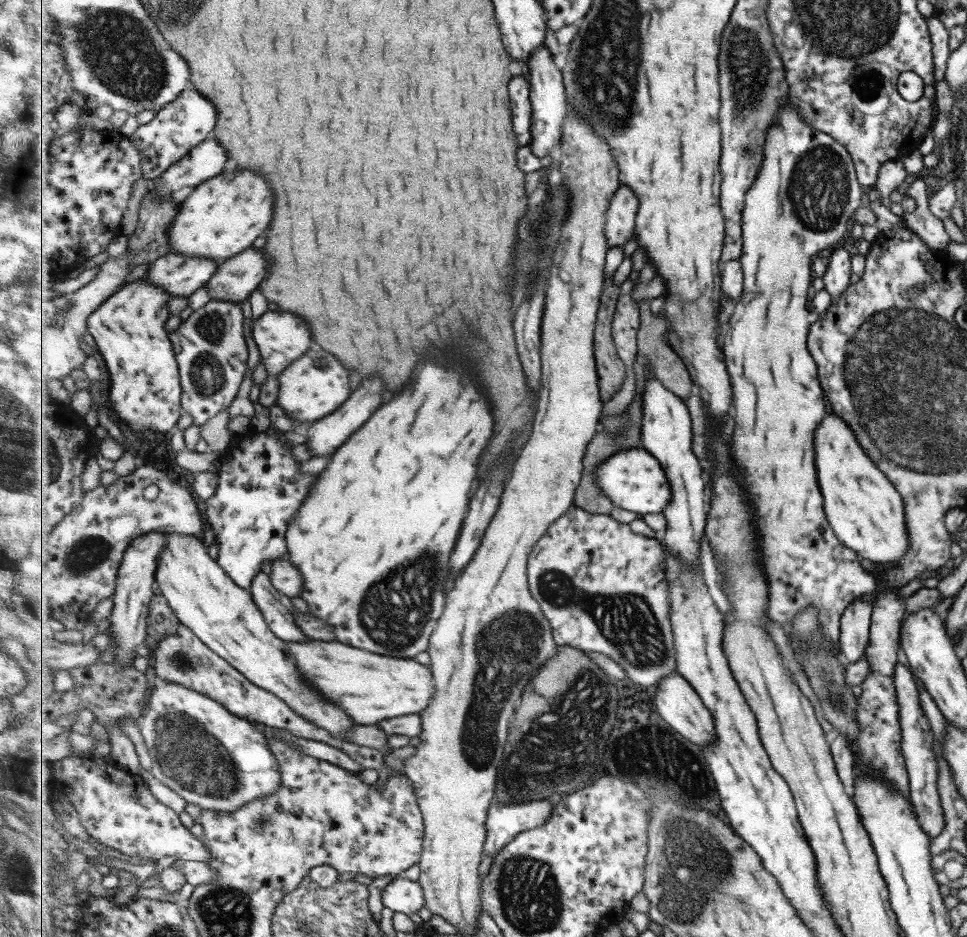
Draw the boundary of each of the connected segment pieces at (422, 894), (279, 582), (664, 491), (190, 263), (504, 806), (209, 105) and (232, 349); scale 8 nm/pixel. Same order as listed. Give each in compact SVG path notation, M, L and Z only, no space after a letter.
M402 876L390 882L383 890L382 901L394 911L416 914L426 907L426 891L420 881Z
M284 556L272 562L271 579L278 590L292 598L302 597L302 592L305 592L306 577L300 567L296 567L289 557Z
M636 445L630 450L621 450L598 467L598 484L602 486L604 494L610 496L616 507L631 510L632 512L647 514L660 514L668 510L674 498L672 482L664 464L646 448Z
M172 251L154 262L148 270L151 282L162 285L173 298L188 298L206 286L221 268L221 262L185 256Z
M556 799L524 803L494 802L489 811L484 855L498 857L522 832L546 825L556 809Z
M192 87L184 91L178 100L158 111L150 124L141 125L130 137L143 152L144 174L148 179L161 178L180 160L190 155L196 147L214 135L220 120L220 112L210 97Z
M226 300L210 301L172 334L181 367L183 381L183 410L201 426L228 410L238 398L244 384L250 348L246 338L246 312L242 304Z

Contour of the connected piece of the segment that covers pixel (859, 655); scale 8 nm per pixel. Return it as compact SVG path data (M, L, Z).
M858 598L852 600L852 608L844 611L840 647L850 663L864 659L864 652L870 640L871 614L873 605Z

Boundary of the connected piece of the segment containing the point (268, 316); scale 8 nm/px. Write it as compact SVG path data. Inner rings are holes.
M268 311L253 323L253 336L261 352L269 374L282 376L298 358L302 358L314 346L314 332L306 318L294 312Z

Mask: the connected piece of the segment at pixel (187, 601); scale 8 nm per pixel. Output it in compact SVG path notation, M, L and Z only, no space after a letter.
M176 532L166 533L166 535L168 535L168 546L166 546L162 560L160 560L158 584L162 594L169 600L181 622L192 628L210 648L220 653L220 656L223 656L232 666L240 669L240 672L243 672L254 684L280 696L284 703L287 703L298 715L318 727L325 728L332 734L333 738L344 743L353 743L351 735L355 732L355 728L360 726L359 723L352 716L349 716L346 709L337 706L334 701L326 699L322 689L308 679L308 675L300 669L300 665L292 658L288 642L282 640L268 624L251 591L236 583L224 570L223 565L210 556L204 542L196 538L195 535L184 535Z

